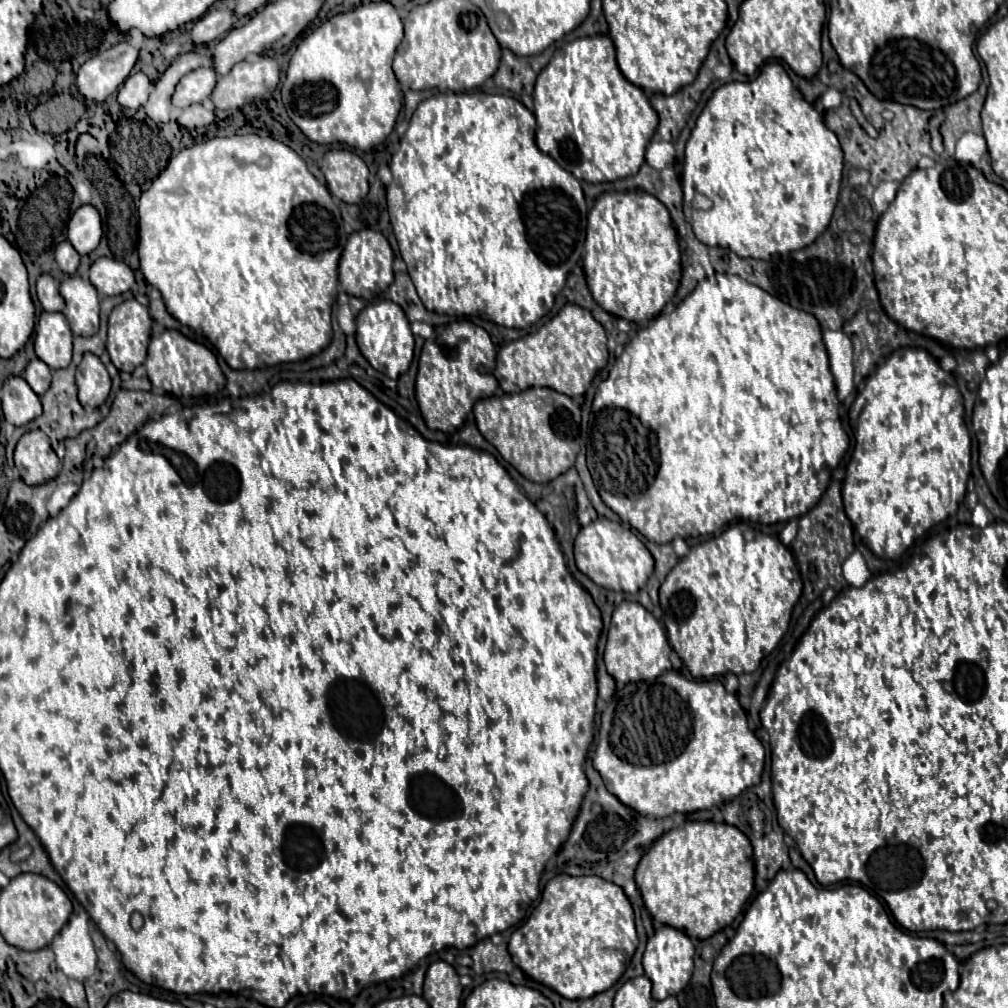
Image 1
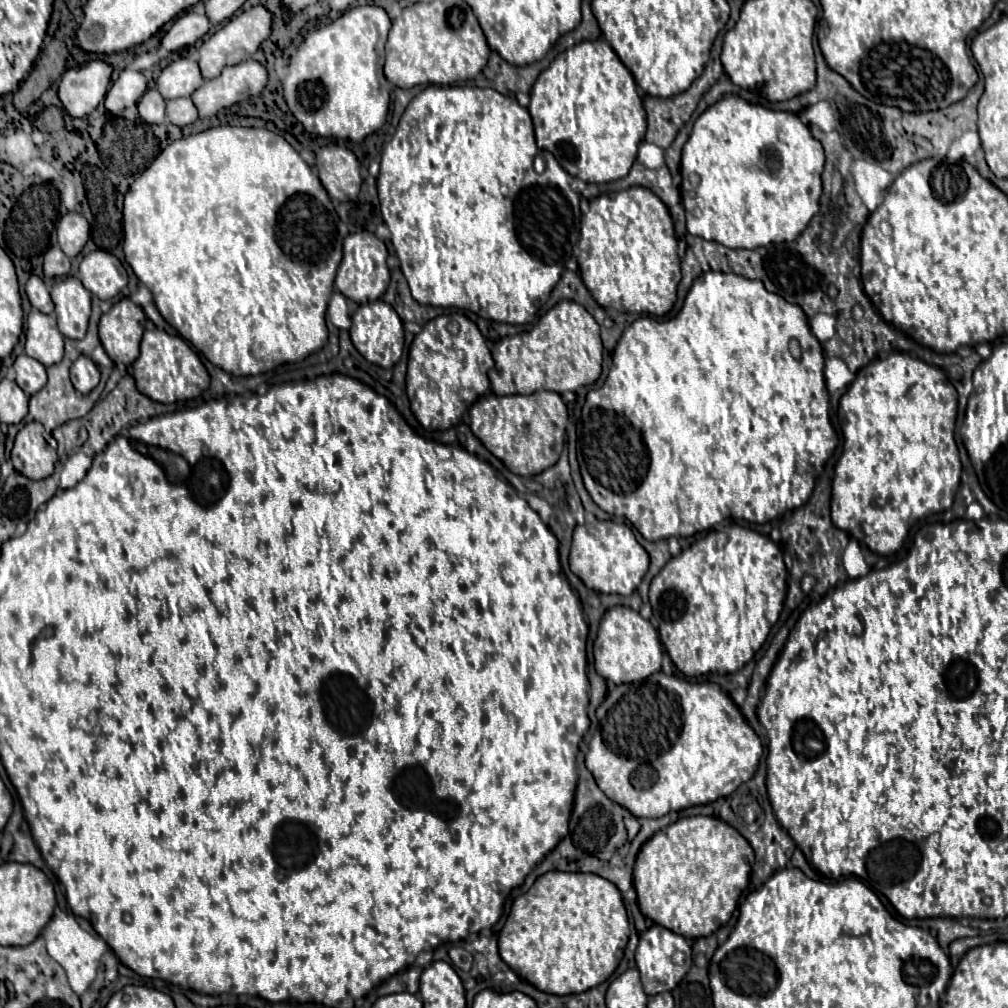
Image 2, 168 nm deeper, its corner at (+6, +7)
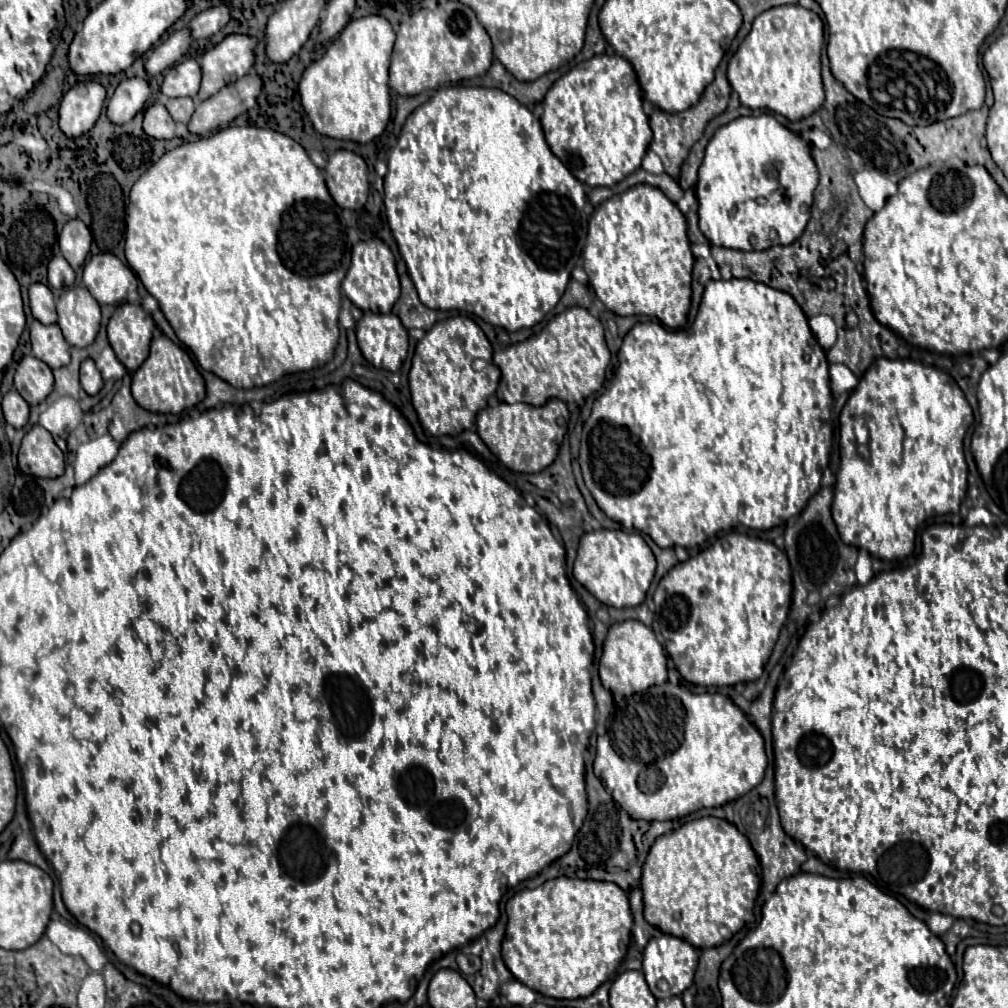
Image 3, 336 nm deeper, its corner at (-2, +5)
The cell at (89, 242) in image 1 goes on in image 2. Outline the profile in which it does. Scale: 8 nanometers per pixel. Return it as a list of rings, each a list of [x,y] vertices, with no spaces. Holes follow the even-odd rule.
[[[68,212],[58,222],[58,244],[66,256],[76,256],[90,238],[90,224],[78,212]]]

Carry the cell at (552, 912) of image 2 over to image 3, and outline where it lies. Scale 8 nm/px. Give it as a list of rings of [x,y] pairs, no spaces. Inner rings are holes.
[[[556,878],[534,890],[520,890],[506,902],[506,934],[502,942],[502,958],[518,982],[550,998],[584,998],[600,984],[610,980],[626,956],[632,930],[632,914],[628,896],[612,882]]]

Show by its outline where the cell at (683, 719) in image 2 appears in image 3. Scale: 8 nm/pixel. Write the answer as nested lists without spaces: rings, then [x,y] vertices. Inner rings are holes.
[[[664,682],[662,686],[652,686],[646,692],[634,694],[630,698],[616,698],[616,706],[614,712],[608,718],[606,724],[606,734],[598,738],[596,746],[596,760],[594,760],[594,774],[602,780],[602,784],[612,792],[614,800],[632,816],[632,818],[642,818],[648,822],[654,820],[674,820],[674,818],[682,818],[688,816],[700,808],[716,808],[716,806],[724,806],[736,798],[740,798],[742,794],[750,792],[754,786],[758,786],[764,778],[764,770],[766,770],[766,754],[764,754],[764,738],[762,734],[756,730],[756,726],[752,722],[748,722],[748,718],[744,716],[744,712],[728,698],[722,694],[692,694],[690,690],[686,690],[684,686],[672,686],[670,682]]]

